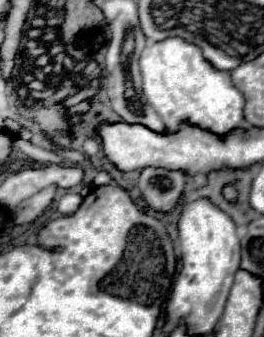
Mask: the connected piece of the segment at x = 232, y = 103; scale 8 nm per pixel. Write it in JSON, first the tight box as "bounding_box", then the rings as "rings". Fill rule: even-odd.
{"bounding_box":[141,38,245,136],"rings":[[[169,38],[165,42],[151,42],[141,54],[143,94],[157,110],[169,130],[177,130],[183,120],[191,120],[203,130],[213,130],[223,136],[237,126],[245,126],[243,120],[243,94],[231,84],[229,72],[215,70],[205,62],[201,50],[183,38]]]}

